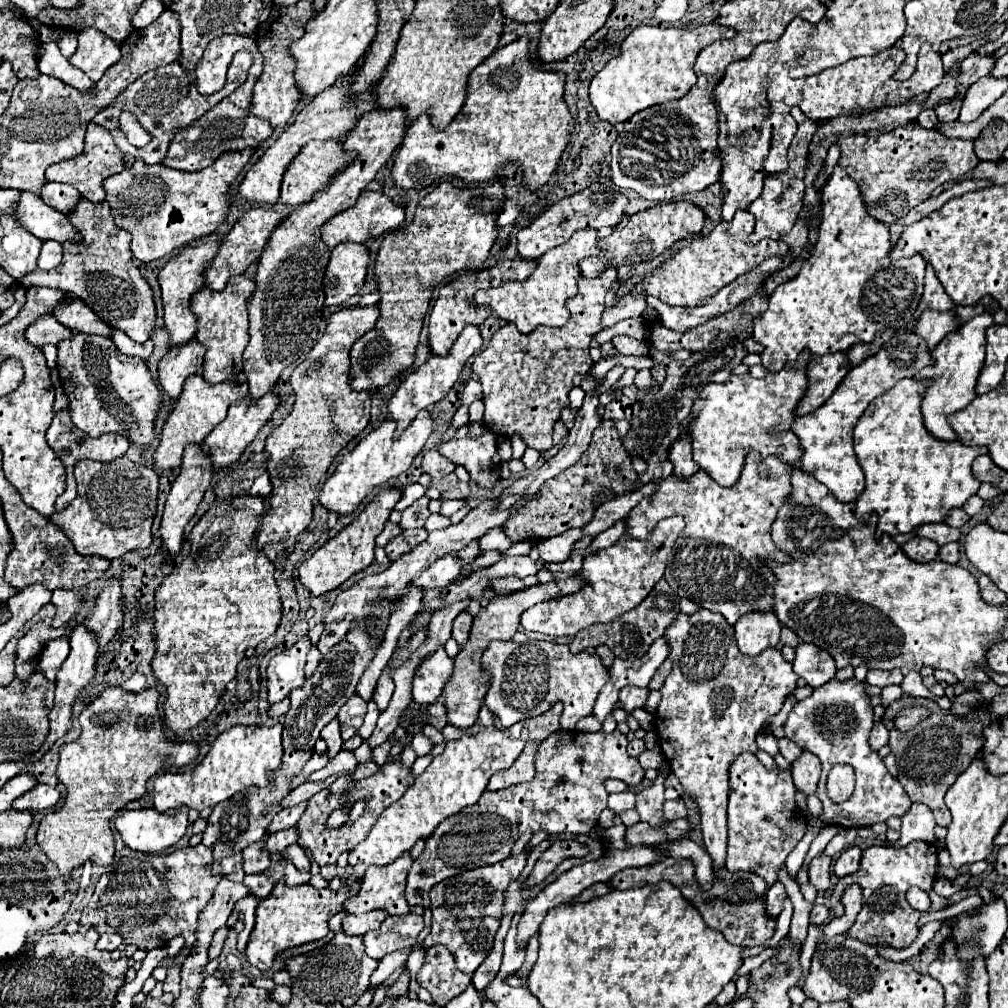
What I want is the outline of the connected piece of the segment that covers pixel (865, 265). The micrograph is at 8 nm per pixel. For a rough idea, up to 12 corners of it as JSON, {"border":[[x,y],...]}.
{"border":[[835,166],[813,254],[753,338],[779,372],[905,330],[923,294],[881,284],[889,228]]}

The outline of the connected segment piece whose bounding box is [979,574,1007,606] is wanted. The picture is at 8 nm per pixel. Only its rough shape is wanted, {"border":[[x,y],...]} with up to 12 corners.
{"border":[[979,576],[979,592],[987,604],[1005,604],[1007,594],[989,580]]}

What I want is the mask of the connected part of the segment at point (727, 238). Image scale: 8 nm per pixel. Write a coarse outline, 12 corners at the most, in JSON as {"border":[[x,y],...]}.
{"border":[[737,210],[683,246],[639,288],[669,306],[697,306],[787,256],[781,240],[751,242]]}

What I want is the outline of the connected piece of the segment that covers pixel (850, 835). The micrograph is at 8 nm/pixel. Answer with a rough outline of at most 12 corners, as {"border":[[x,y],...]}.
{"border":[[841,828],[827,844],[825,852],[833,858],[857,838],[855,828]]}

